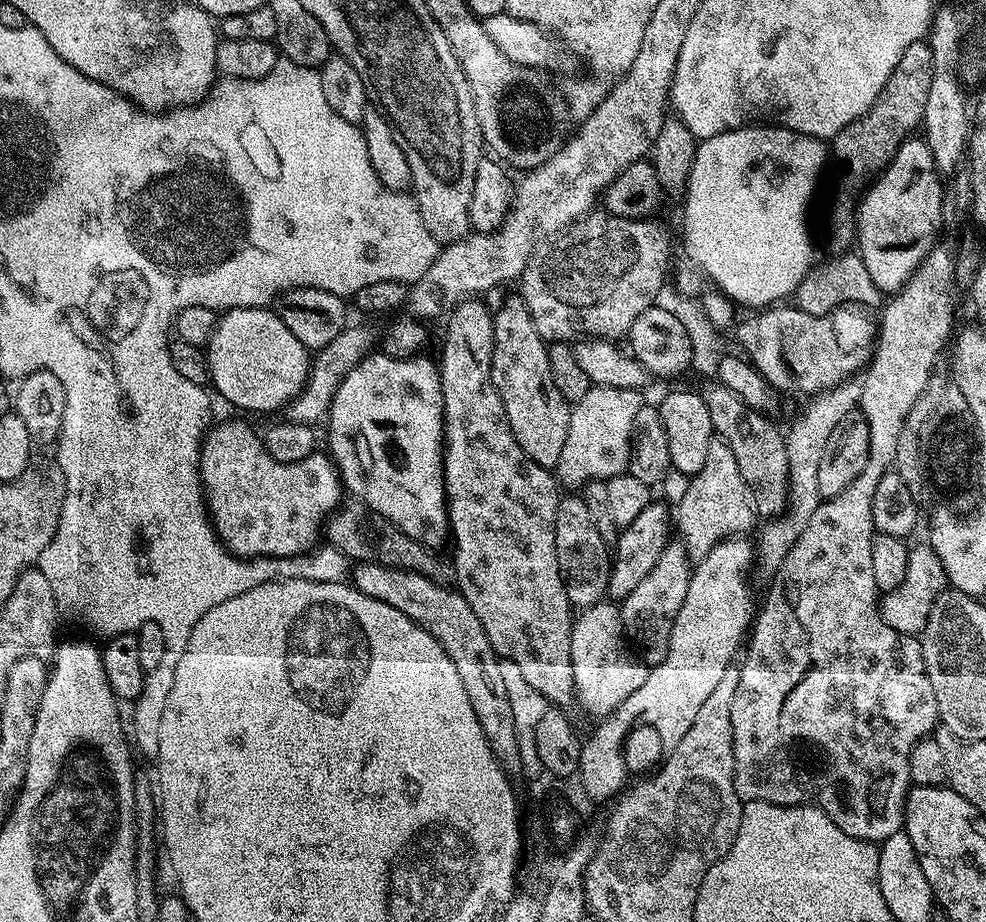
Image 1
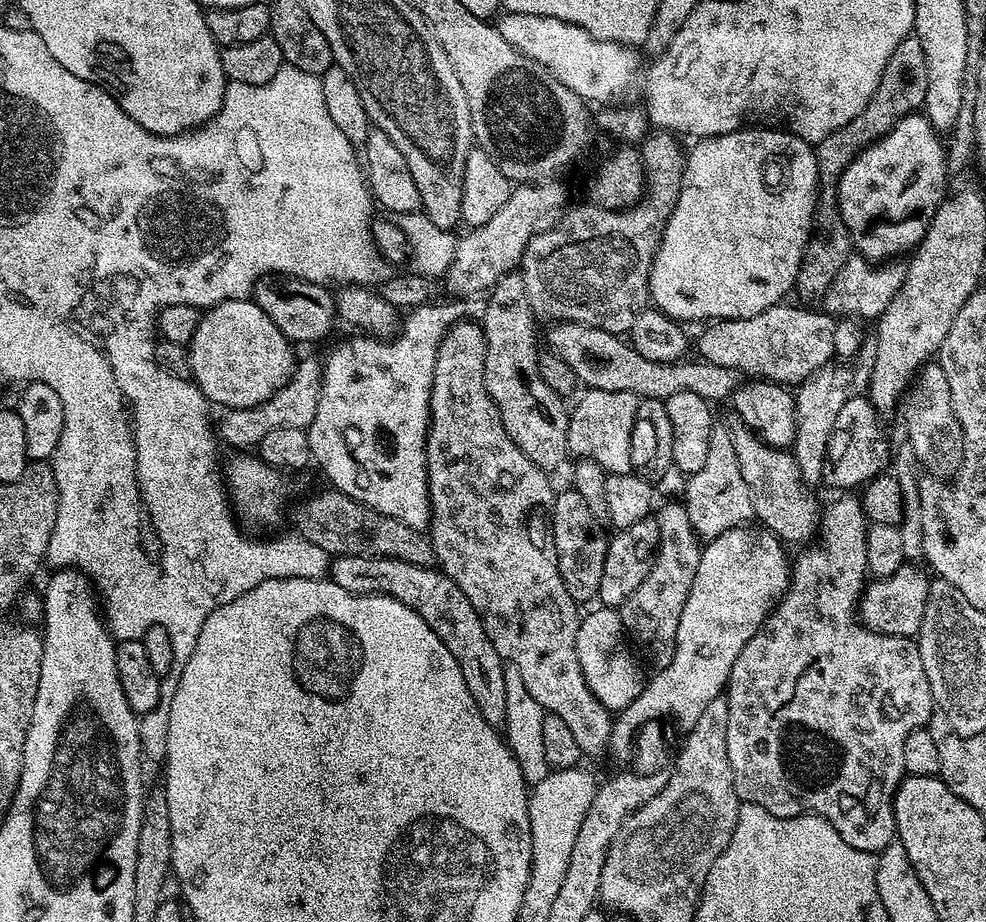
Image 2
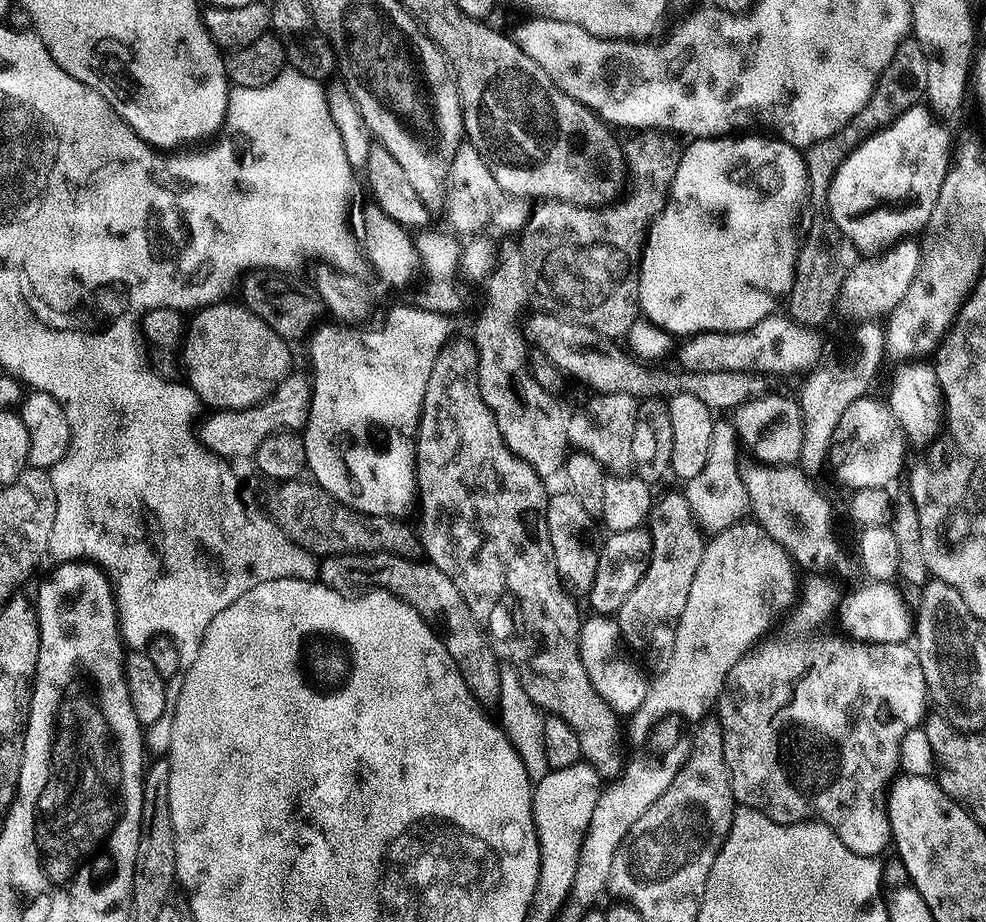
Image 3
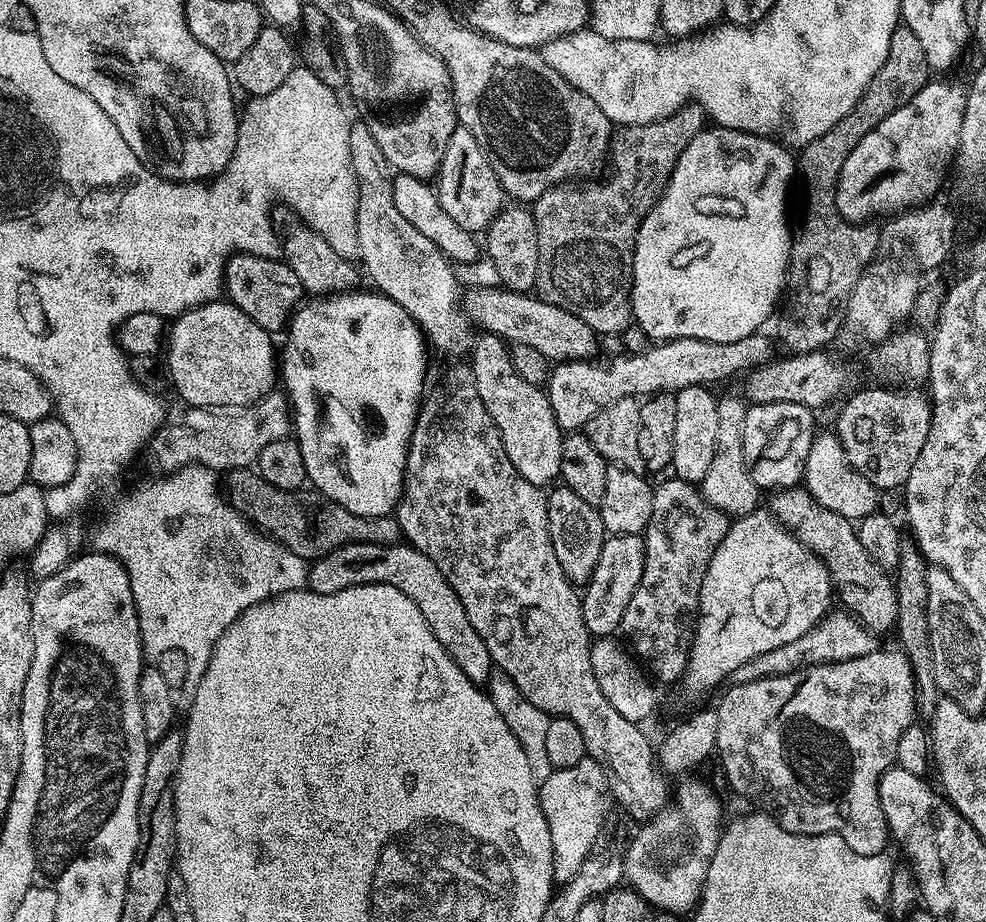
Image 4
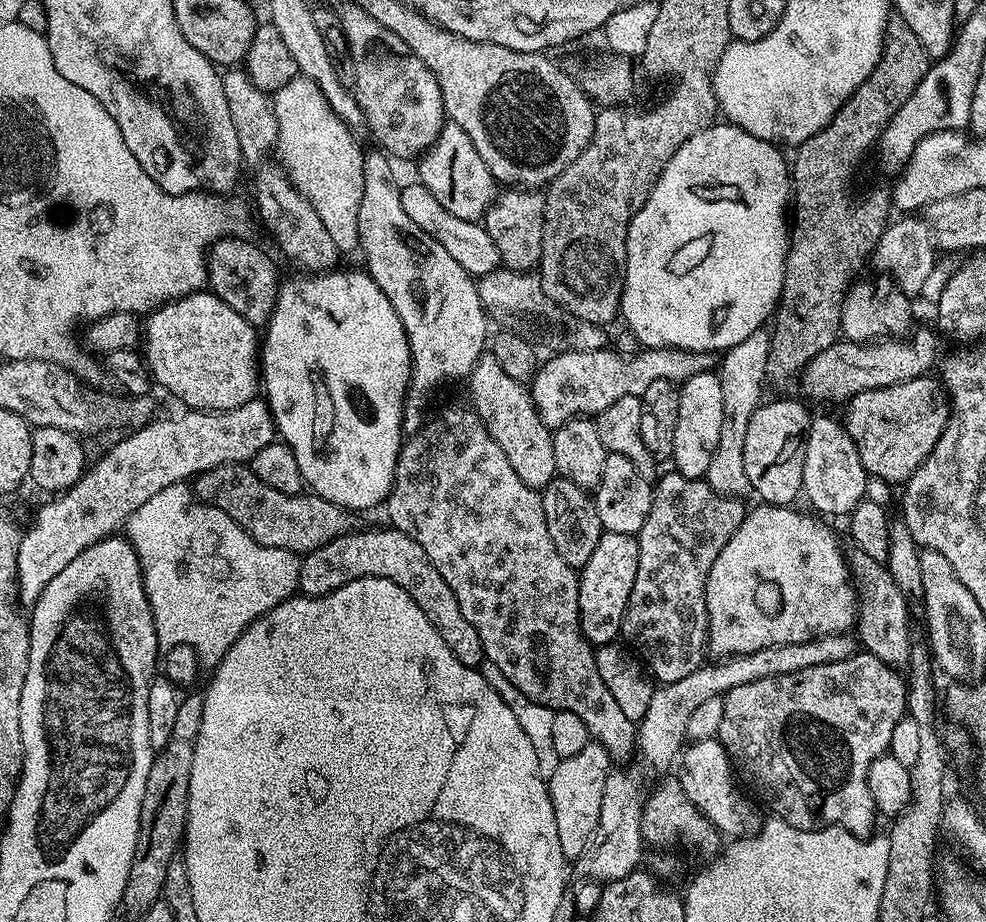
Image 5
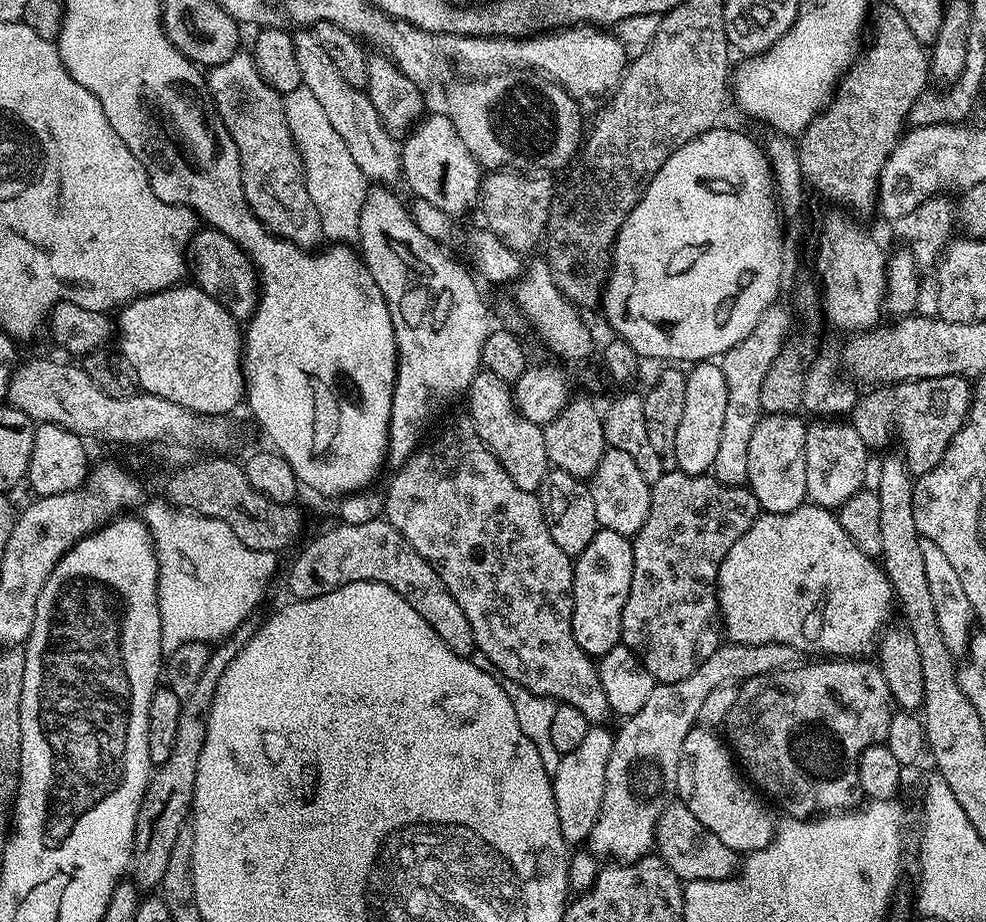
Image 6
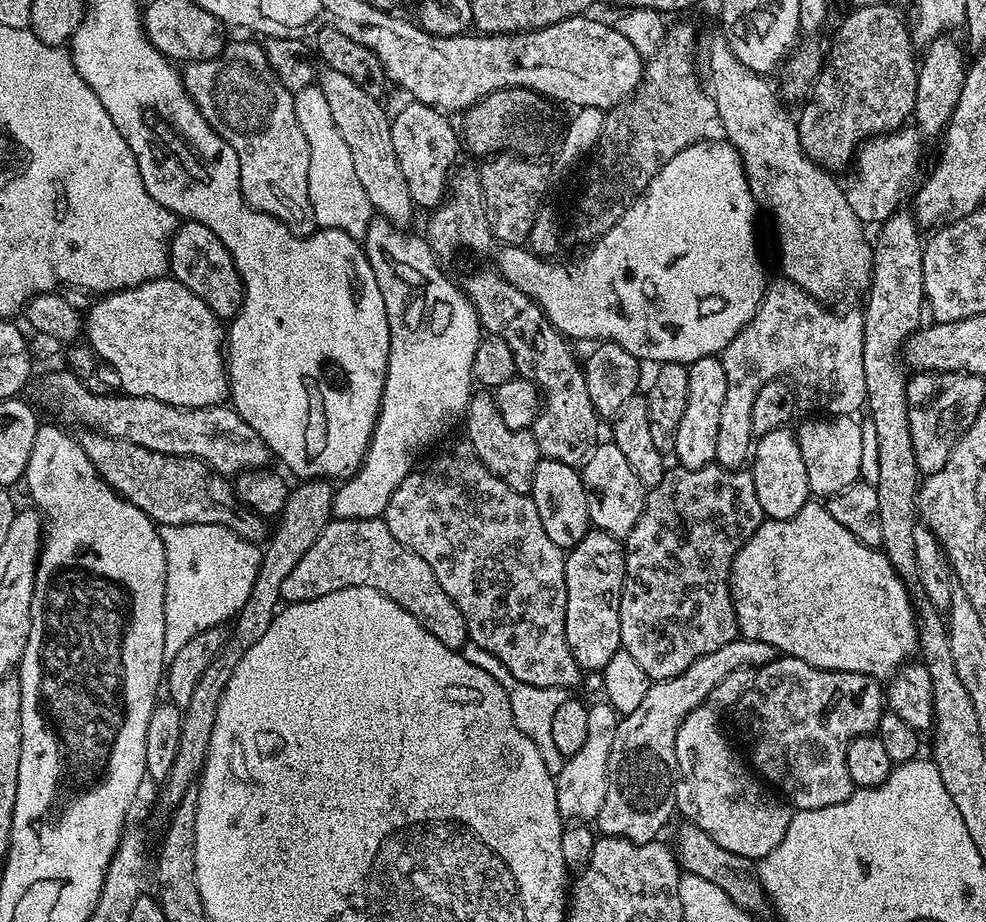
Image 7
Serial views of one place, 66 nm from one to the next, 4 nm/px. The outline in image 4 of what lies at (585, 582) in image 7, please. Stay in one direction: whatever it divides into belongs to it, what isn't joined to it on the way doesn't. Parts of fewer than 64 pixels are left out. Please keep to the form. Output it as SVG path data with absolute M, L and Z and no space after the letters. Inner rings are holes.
M609 535L605 539L602 554L598 554L598 564L594 566L594 574L588 579L587 584L583 585L580 597L584 625L593 637L608 638L619 629L622 614L626 614L626 606L630 606L634 590L638 590L638 582L642 582L643 569L643 535Z

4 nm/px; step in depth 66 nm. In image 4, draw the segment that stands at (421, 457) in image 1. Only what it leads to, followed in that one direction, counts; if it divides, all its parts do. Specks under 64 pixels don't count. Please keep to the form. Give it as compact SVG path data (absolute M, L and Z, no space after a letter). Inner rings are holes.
M340 290L327 298L309 299L312 300L309 304L304 302L296 308L286 325L288 341L285 342L284 348L282 344L282 384L284 380L282 388L290 401L294 439L296 445L302 450L302 462L306 462L306 474L311 487L326 498L338 502L338 506L346 506L346 510L354 510L354 514L387 516L395 509L396 502L404 490L404 467L408 457L408 443L412 437L412 428L416 425L416 413L420 411L422 397L426 391L424 375L428 372L429 353L426 351L424 333L416 325L414 318L410 318L410 314L406 314L406 310L398 306L398 302L394 302L379 290L360 291Z

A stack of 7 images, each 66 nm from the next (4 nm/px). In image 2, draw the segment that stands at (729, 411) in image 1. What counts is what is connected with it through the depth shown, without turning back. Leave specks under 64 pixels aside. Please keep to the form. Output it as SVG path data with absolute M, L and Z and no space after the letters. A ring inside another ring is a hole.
M739 418L729 419L727 425L732 432L734 454L738 454L742 478L746 478L746 486L750 486L752 491L752 510L755 519L767 531L773 532L789 545L803 545L811 541L818 532L818 508L816 512L816 500L808 496L809 489L800 476L800 467L796 465L791 451L772 448L751 428L747 428Z

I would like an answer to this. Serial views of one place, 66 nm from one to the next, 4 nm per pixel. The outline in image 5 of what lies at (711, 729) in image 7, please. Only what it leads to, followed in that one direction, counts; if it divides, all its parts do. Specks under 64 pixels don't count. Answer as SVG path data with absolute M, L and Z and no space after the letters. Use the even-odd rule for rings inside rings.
M719 739L691 741L679 754L679 766L678 783L682 790L686 790L686 798L690 798L692 805L700 811L701 816L705 816L716 827L721 837L753 836L760 831L762 816L756 813L757 805L747 795L744 797L740 793L741 785Z

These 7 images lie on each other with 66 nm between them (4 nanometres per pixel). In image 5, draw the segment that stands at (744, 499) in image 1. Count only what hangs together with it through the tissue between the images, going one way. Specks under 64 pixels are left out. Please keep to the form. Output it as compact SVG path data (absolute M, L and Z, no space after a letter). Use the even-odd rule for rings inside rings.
M761 330L750 334L738 346L727 349L718 364L718 375L722 382L722 430L718 437L718 446L714 450L714 459L710 461L707 482L718 494L744 498L752 492L750 482L746 478L746 462L744 461L744 447L746 446L746 426L750 426L750 418L754 410L760 407L760 384L765 383L764 367L768 357L767 331Z

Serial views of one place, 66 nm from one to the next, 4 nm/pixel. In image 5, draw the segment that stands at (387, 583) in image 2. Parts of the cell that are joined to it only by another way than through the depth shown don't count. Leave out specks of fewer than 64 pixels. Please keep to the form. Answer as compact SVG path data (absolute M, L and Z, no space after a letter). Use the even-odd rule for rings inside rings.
M391 526L372 528L369 532L357 530L347 532L345 536L326 542L318 550L307 553L300 561L299 591L306 596L325 596L338 590L346 581L356 580L359 576L377 576L390 578L390 582L398 582L414 602L418 602L422 614L430 618L434 630L442 634L442 642L450 646L454 658L466 666L476 668L485 659L482 638L478 638L478 630L466 622L462 610L458 606L458 598L454 598L454 590L446 586L446 578L434 570L430 558L406 534Z

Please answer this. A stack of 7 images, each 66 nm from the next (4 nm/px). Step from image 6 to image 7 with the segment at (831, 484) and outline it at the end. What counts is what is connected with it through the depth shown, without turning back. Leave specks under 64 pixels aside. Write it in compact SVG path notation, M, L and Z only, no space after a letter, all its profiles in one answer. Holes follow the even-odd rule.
M855 415L808 420L795 429L796 441L806 462L808 490L813 497L827 498L860 480L862 470L862 424Z

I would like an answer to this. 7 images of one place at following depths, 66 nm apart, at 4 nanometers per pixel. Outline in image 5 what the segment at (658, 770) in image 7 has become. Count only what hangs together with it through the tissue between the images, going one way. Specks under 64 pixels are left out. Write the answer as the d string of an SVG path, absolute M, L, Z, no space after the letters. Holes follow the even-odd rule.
M848 634L819 636L802 643L775 644L765 650L751 651L750 654L733 655L718 661L705 663L679 682L659 685L651 696L646 714L637 727L637 755L654 770L664 770L679 757L687 735L691 714L706 702L706 698L721 696L734 686L747 682L761 681L762 678L796 673L814 666L832 665L853 655L853 637ZM616 769L611 771L603 791L598 826L587 844L587 850L577 857L576 872L579 879L595 880L605 884L626 877L637 869L644 850L641 838L641 814L644 809L646 790L639 786L634 775Z

